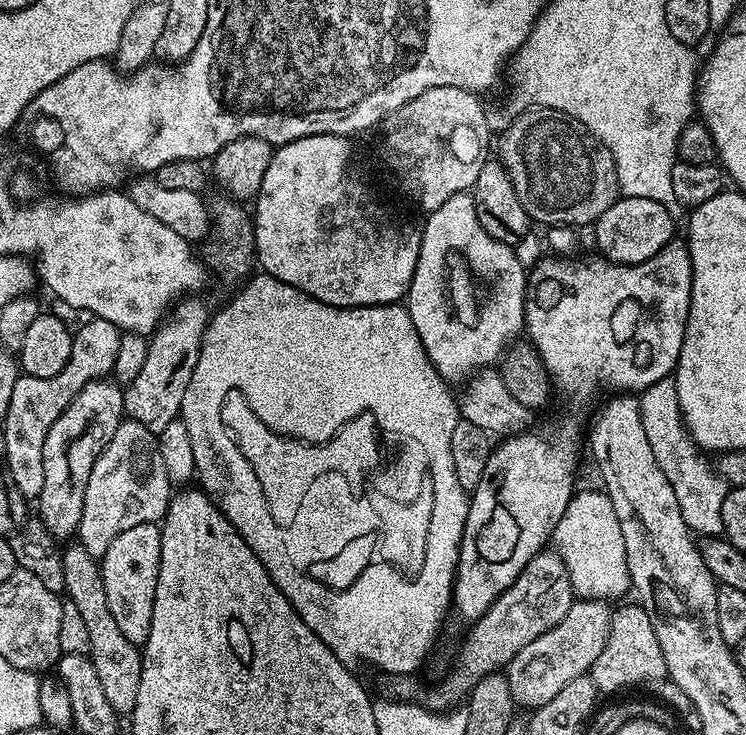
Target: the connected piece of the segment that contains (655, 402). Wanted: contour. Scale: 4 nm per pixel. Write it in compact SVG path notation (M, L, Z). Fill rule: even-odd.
M667 376L654 382L654 386L639 393L638 399L640 410L644 413L644 429L648 431L650 438L650 450L654 450L654 458L658 458L662 474L666 474L670 486L674 486L674 494L678 497L678 510L682 510L682 522L686 522L689 532L697 537L723 537L722 502L726 502L730 485L720 477L709 457L697 448L685 428L684 416L678 406L675 379Z

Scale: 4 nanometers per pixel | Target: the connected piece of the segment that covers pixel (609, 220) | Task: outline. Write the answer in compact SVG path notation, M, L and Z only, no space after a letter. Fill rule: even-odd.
M621 196L596 219L596 248L601 257L614 264L637 264L646 262L646 258L654 258L658 250L662 250L677 235L673 213L666 210L658 202L650 202L650 198L630 198Z

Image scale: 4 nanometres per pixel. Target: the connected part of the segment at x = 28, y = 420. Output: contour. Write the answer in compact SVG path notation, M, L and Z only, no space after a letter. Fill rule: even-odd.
M92 320L75 329L72 338L70 358L54 378L34 378L21 374L18 382L14 382L14 391L10 398L10 410L2 417L4 424L4 464L8 473L11 487L17 493L21 492L23 499L28 502L35 501L42 494L42 482L46 482L46 466L42 466L42 446L46 446L46 434L50 434L50 426L58 422L62 410L74 402L74 398L92 380L105 379L111 373L114 366L114 358L118 358L118 346L120 345L121 329L114 326L114 322L105 320Z

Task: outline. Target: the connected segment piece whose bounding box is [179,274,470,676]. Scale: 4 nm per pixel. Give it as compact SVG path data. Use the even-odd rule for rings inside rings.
M267 274L253 275L247 281L248 285L221 310L220 313L213 315L208 321L208 328L204 331L202 338L202 346L198 354L198 362L194 366L194 374L190 378L190 386L186 386L186 398L182 398L182 406L180 407L179 419L184 421L186 430L190 430L190 447L194 450L194 466L196 467L195 479L198 481L199 487L208 497L213 500L218 506L218 510L222 510L224 517L231 522L234 530L246 542L246 546L250 546L250 550L254 550L254 554L258 558L258 562L262 562L262 566L266 570L266 574L270 574L270 578L278 586L278 590L285 596L294 606L294 610L300 616L302 622L306 622L306 626L310 626L310 630L314 630L314 634L318 634L318 638L322 638L322 642L326 642L326 646L330 646L330 650L336 655L343 664L352 666L355 665L355 660L365 660L368 664L373 664L376 668L381 668L384 672L393 672L396 676L404 676L407 672L412 672L424 659L428 656L428 651L432 648L432 643L436 640L436 635L440 632L440 623L444 620L444 615L450 612L452 608L452 587L456 581L456 567L458 566L458 554L460 553L460 540L456 536L452 536L452 540L442 538L440 536L440 528L464 528L466 526L466 514L468 513L469 493L462 490L462 486L458 483L458 478L454 474L454 458L450 458L450 434L454 434L454 426L462 418L457 401L452 400L452 394L448 390L449 385L446 383L443 376L440 376L436 368L430 362L430 358L426 354L426 350L422 346L422 342L418 338L418 330L414 330L414 322L410 320L410 314L407 307L403 303L395 304L379 304L378 306L370 306L369 308L339 308L338 306L330 306L318 302L313 296L307 296L302 290L298 290L294 286L290 286L286 282L282 282L278 278ZM232 384L242 384L244 388L248 388L248 398L252 402L252 406L256 408L258 416L262 414L264 420L268 420L272 434L276 436L276 428L282 430L282 434L290 432L290 434L298 434L310 440L322 440L326 438L330 432L338 430L348 416L368 408L368 412L376 412L376 418L380 422L380 426L388 432L388 436L392 438L392 442L422 442L424 447L428 449L428 454L432 459L433 476L435 477L435 516L432 517L431 535L428 537L428 544L452 544L452 556L434 552L434 556L442 562L446 562L450 568L444 570L436 570L436 568L428 568L428 563L424 565L423 576L416 581L416 585L404 585L404 581L396 576L395 572L389 572L390 566L376 566L370 558L362 556L359 559L360 572L356 573L346 583L344 588L336 588L335 584L326 577L321 575L313 575L312 564L302 564L300 560L294 560L292 556L288 556L280 547L280 536L274 534L272 527L271 516L268 516L267 509L264 507L264 500L260 495L260 485L256 483L256 477L252 475L252 471L245 464L244 460L240 460L240 453L236 448L232 447L232 442L224 442L224 436L218 436L218 426L208 426L208 418L216 418L216 406L220 404L220 396L224 394L226 388L230 388ZM444 504L460 504L460 508L444 508Z

